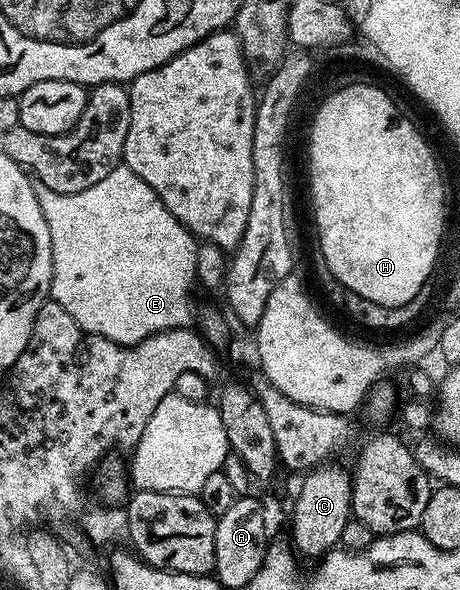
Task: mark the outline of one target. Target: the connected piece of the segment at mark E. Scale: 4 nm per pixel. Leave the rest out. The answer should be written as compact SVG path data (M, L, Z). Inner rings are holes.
M121 163L106 175L106 179L86 187L86 191L77 193L55 193L49 189L37 188L36 198L42 207L42 215L46 219L46 227L50 227L50 243L52 244L52 287L51 300L57 301L77 323L88 333L102 335L119 345L136 345L142 339L146 339L155 333L161 333L167 329L187 329L194 321L194 305L192 309L192 285L196 281L196 246L197 238L193 237L190 230L178 220L158 199L156 192L150 188L134 171Z

